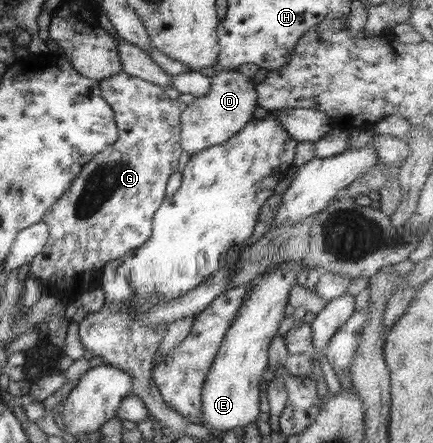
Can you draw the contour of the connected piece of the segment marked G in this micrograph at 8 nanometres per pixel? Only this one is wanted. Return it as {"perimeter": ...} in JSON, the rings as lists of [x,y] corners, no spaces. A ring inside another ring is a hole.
{"perimeter":[[[123,71],[100,80],[99,86],[101,96],[114,110],[117,141],[84,164],[65,194],[50,208],[44,221],[50,223],[51,233],[43,250],[29,264],[31,281],[44,284],[58,298],[62,294],[73,294],[75,278],[87,278],[87,274],[101,270],[109,261],[117,260],[145,244],[152,233],[155,211],[165,200],[167,180],[177,170],[179,158],[184,152],[180,142],[180,116],[187,104],[169,99],[160,86]]]}

